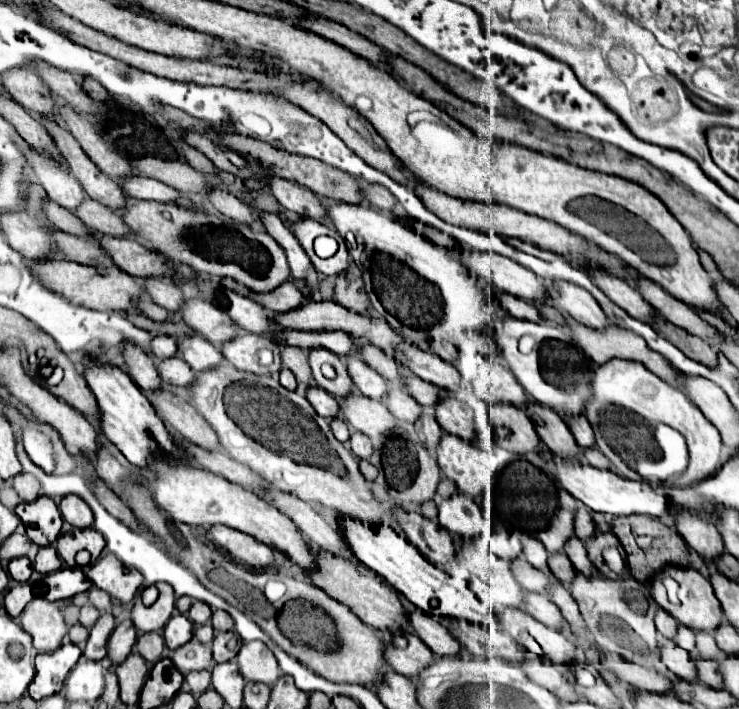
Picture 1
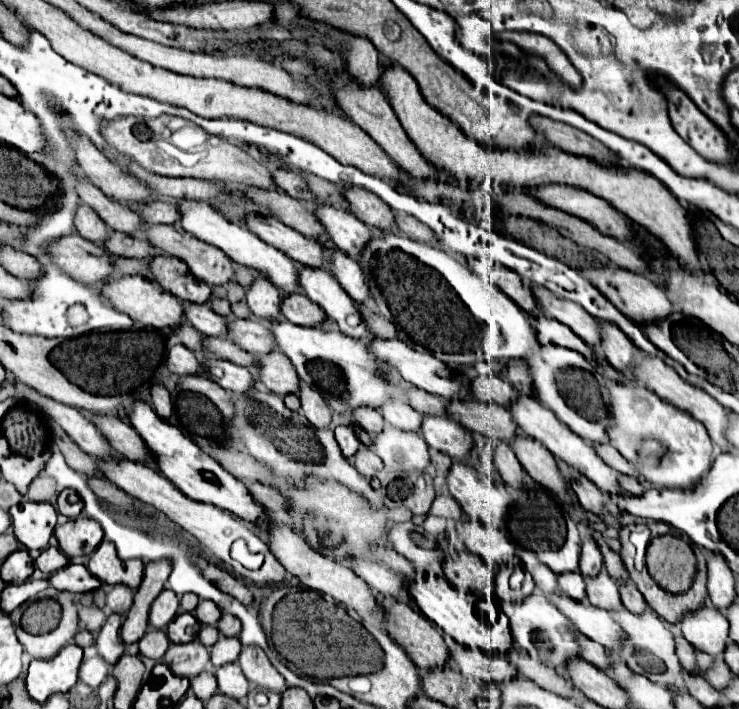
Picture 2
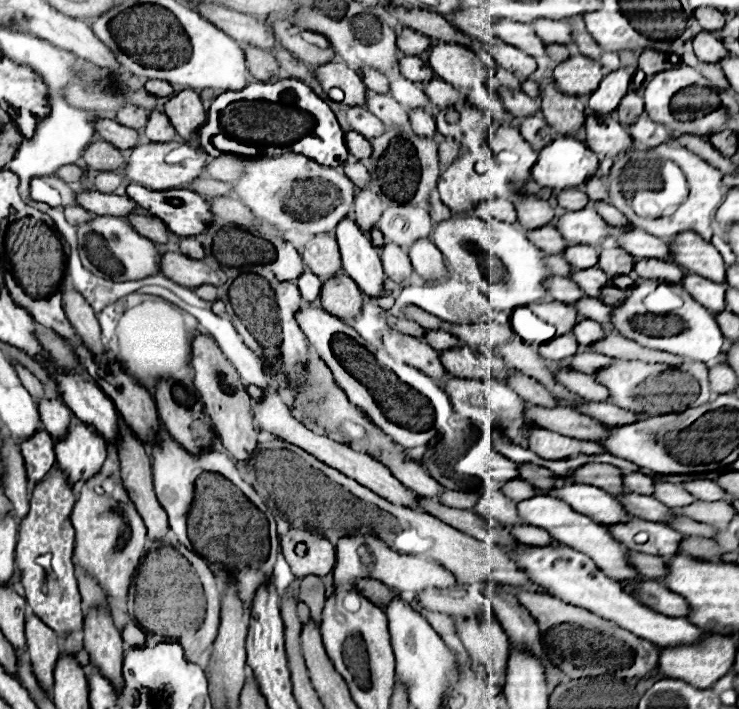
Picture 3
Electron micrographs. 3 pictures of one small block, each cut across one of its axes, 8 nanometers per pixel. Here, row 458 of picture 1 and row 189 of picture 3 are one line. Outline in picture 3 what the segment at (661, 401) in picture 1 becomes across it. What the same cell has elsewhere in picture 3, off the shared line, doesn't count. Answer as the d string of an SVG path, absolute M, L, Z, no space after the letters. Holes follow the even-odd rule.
M660 144L656 148L656 154L658 156L668 156L672 162L676 162L682 172L686 174L688 178L688 186L690 186L690 196L688 200L682 204L682 208L678 208L672 216L666 216L666 218L656 218L656 220L650 220L650 218L640 218L636 214L632 214L632 224L636 228L642 228L646 230L648 234L652 236L658 236L658 238L674 238L674 234L680 234L682 230L694 230L698 232L698 236L706 238L706 242L712 238L712 218L716 214L716 210L720 208L722 204L722 172L714 166L710 166L706 160L702 160L698 154L682 148L682 146L674 146L674 144Z

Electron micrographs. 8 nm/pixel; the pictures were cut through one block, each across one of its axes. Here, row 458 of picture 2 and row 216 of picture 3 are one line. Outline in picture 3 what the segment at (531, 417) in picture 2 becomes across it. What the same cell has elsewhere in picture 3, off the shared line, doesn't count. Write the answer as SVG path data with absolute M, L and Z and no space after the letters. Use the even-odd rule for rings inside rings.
M592 206L578 212L566 212L556 222L556 228L568 244L602 244L612 232L612 228Z

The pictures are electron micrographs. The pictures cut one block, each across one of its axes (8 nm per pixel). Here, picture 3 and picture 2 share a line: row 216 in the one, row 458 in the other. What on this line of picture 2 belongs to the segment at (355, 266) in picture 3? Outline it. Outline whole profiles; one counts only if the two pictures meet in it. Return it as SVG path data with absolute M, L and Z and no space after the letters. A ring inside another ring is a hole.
M336 426L334 432L336 432L336 440L338 440L342 456L352 460L354 454L358 452L358 448L360 448L360 440L358 440L354 428L350 428L350 426Z

